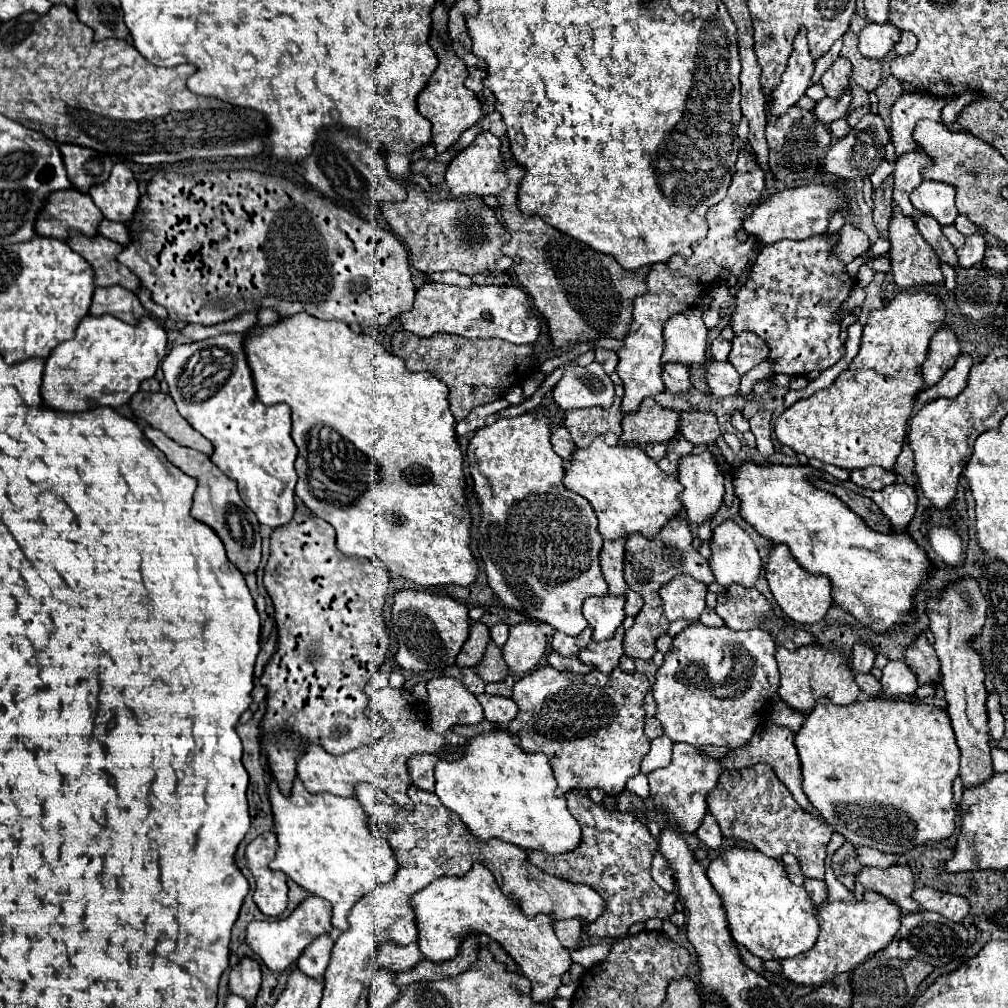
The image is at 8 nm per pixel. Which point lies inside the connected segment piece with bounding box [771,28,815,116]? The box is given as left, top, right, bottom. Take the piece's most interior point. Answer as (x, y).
(797, 76)

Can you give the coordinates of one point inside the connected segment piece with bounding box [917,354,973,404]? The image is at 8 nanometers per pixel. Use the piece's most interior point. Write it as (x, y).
(951, 384)

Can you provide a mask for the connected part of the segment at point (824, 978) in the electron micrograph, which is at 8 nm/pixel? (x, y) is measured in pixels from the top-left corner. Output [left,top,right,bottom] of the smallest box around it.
[781,832,901,986]

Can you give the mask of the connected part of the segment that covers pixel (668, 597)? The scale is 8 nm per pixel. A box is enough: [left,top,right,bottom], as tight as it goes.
[659,574,707,620]

